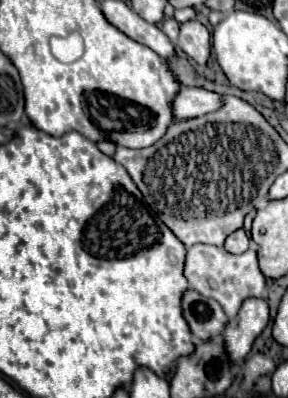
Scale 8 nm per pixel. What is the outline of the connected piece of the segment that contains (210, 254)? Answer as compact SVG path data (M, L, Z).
M252 242L252 246L248 248L248 252L234 256L230 252L226 252L224 248L218 246L210 246L210 244L194 244L188 254L186 254L186 264L184 264L184 276L190 284L192 290L200 292L202 296L210 296L214 298L222 310L226 312L226 316L232 320L242 302L248 296L266 296L266 278L258 268L258 260L256 260L256 244Z

